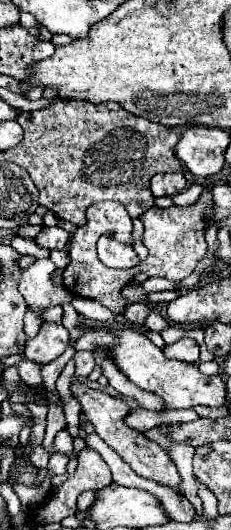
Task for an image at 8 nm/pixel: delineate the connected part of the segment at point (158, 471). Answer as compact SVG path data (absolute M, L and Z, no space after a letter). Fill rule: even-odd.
M73 383L75 391L79 391L79 403L81 403L81 409L85 411L87 419L93 423L95 427L95 433L109 445L117 451L117 455L121 455L129 465L131 469L145 477L145 479L153 479L157 483L163 483L163 485L169 485L173 489L179 489L179 473L171 461L171 457L167 455L167 451L163 451L157 443L149 441L143 437L143 433L135 431L135 429L129 429L125 423L123 423L123 417L129 413L129 407L123 399L119 397L111 397L107 393L101 393L101 391L93 391L81 383Z

